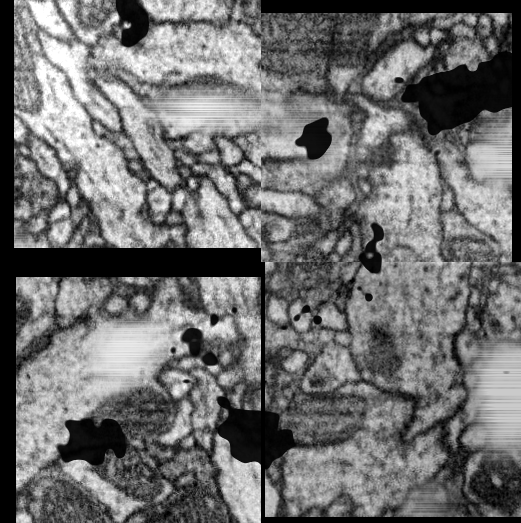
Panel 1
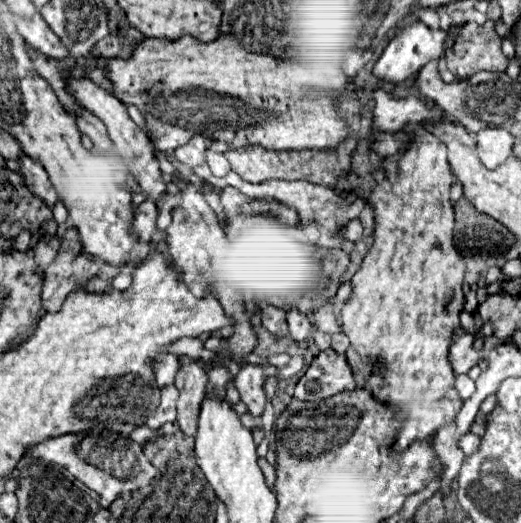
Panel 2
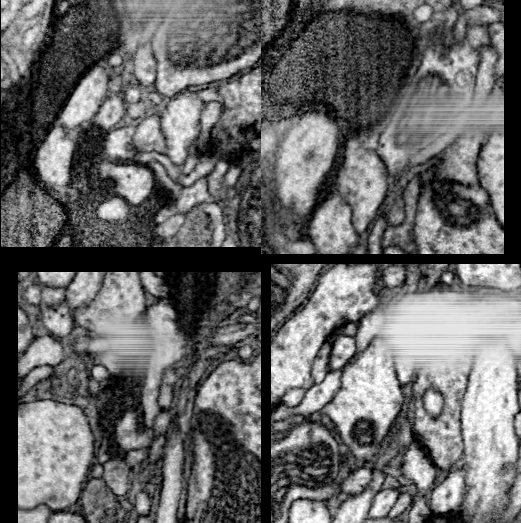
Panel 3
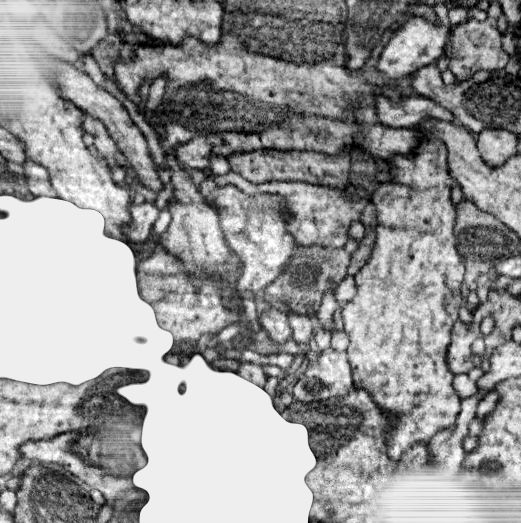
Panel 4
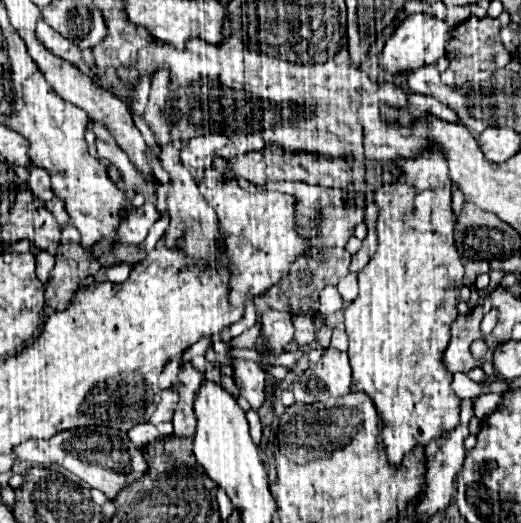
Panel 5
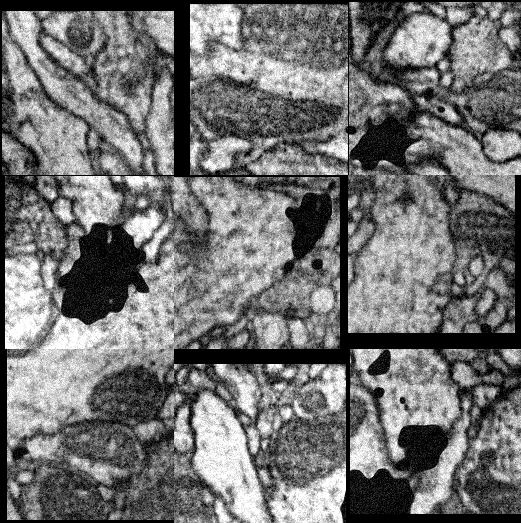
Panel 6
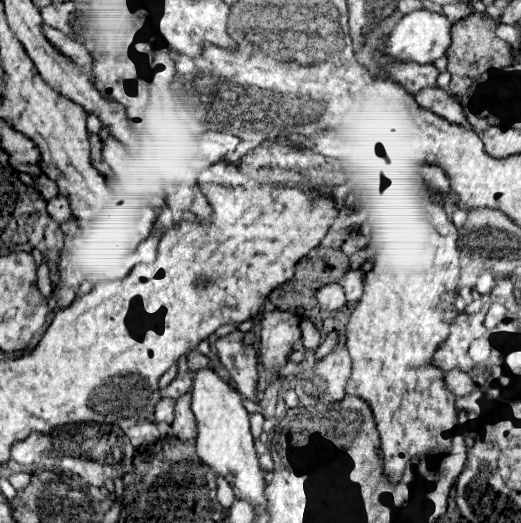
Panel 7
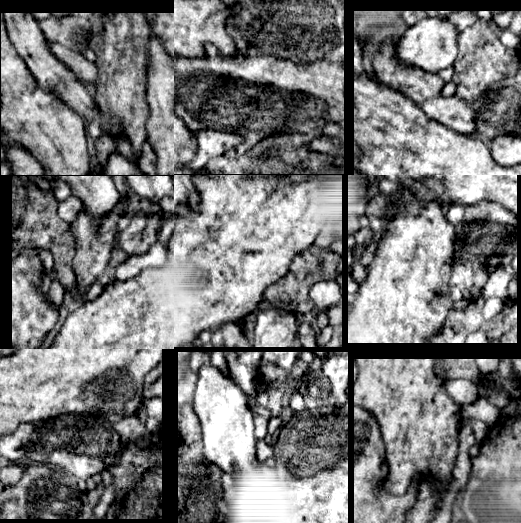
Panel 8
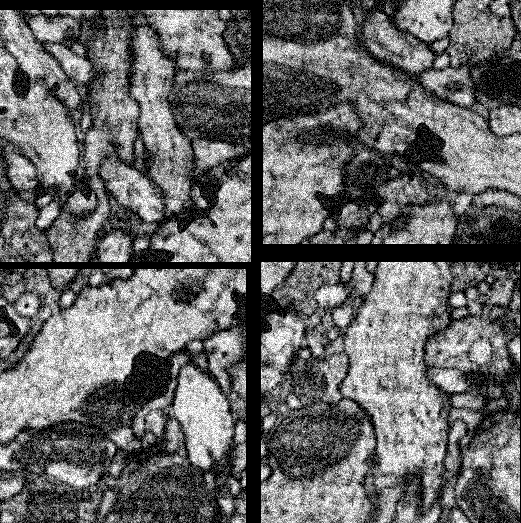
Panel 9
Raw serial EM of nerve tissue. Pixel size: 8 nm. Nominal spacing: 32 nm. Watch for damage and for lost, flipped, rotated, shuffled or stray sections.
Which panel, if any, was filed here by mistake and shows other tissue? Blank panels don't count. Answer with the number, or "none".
3

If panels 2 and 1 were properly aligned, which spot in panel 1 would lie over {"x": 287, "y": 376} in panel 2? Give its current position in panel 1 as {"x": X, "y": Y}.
{"x": 291, "y": 370}

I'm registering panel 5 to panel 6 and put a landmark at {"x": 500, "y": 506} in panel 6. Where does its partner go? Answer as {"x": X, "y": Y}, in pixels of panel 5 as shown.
{"x": 498, "y": 516}

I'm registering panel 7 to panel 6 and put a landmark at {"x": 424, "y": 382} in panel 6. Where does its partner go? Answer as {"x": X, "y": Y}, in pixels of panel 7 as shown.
{"x": 422, "y": 392}

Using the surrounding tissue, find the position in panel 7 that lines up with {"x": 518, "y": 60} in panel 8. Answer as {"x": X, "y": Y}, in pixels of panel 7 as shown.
{"x": 511, "y": 50}

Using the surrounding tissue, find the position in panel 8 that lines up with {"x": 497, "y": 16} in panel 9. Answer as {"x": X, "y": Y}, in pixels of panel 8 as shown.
{"x": 502, "y": 44}

